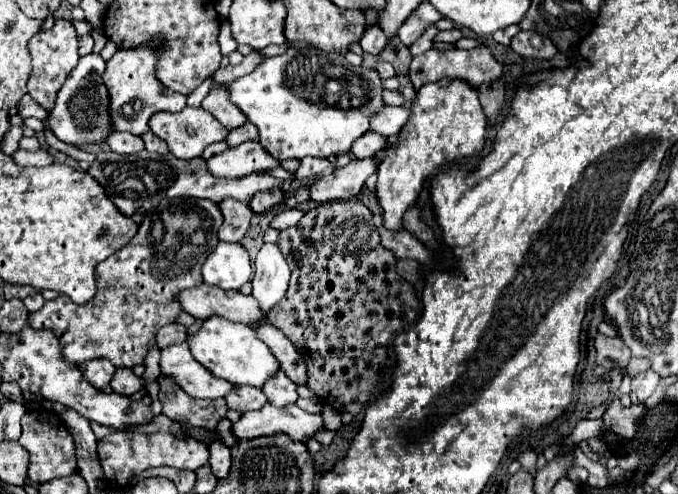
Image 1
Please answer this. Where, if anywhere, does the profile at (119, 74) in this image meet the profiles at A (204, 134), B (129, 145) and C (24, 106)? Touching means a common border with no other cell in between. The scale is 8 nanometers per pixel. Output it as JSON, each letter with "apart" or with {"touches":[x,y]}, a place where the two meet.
{"A":{"touches":[163,111]},"B":{"touches":[128,132]},"C":"apart"}

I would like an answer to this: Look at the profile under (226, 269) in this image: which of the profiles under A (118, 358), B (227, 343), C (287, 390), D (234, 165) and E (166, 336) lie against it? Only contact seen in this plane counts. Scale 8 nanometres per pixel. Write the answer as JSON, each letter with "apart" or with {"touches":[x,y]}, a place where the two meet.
{"A":{"touches":[205,260]},"B":"apart","C":"apart","D":"apart","E":"apart"}

